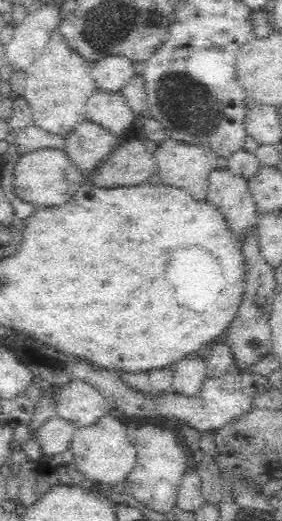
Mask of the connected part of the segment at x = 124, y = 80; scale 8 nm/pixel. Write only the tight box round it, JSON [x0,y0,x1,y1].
[92,56,139,94]

